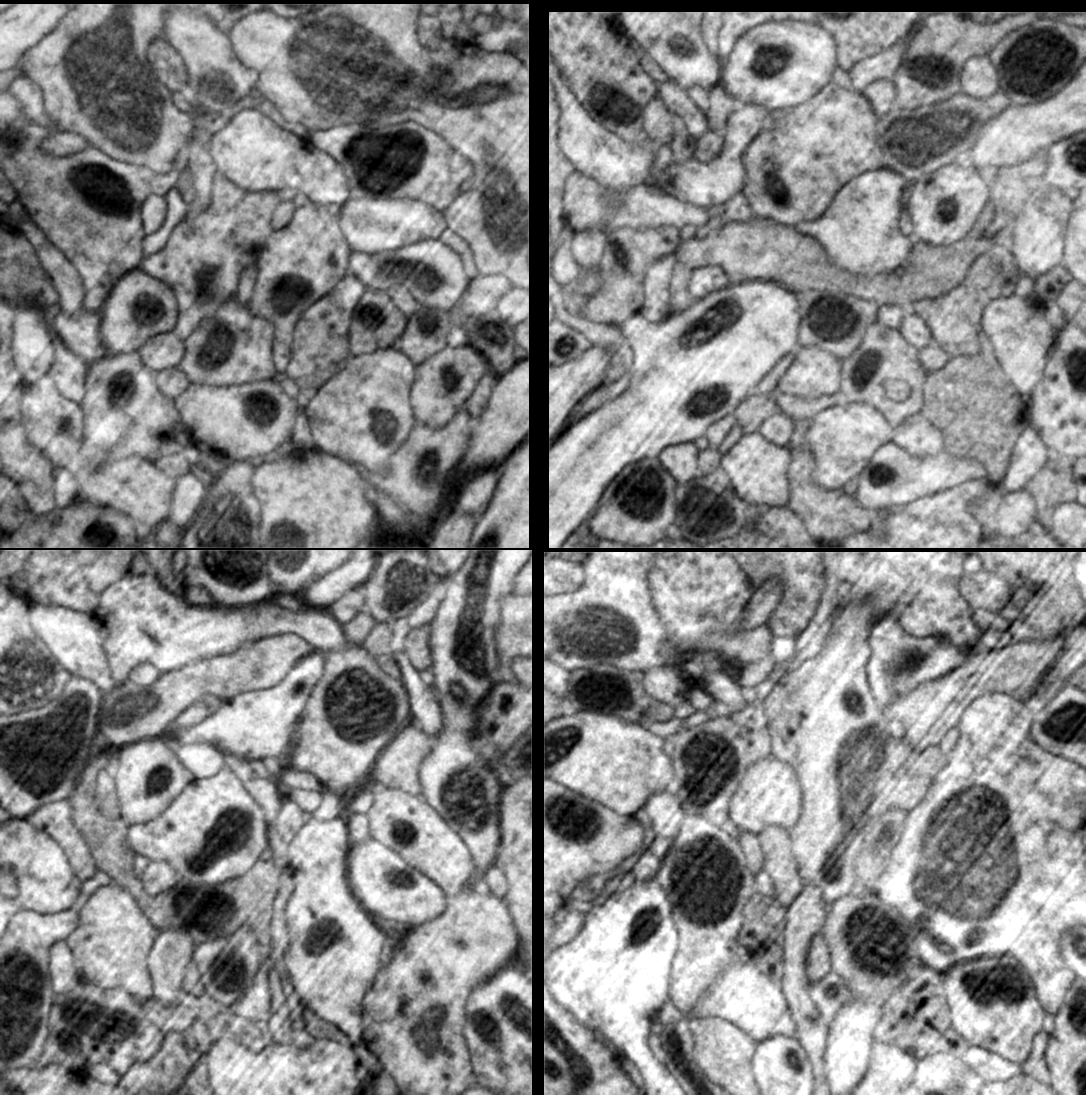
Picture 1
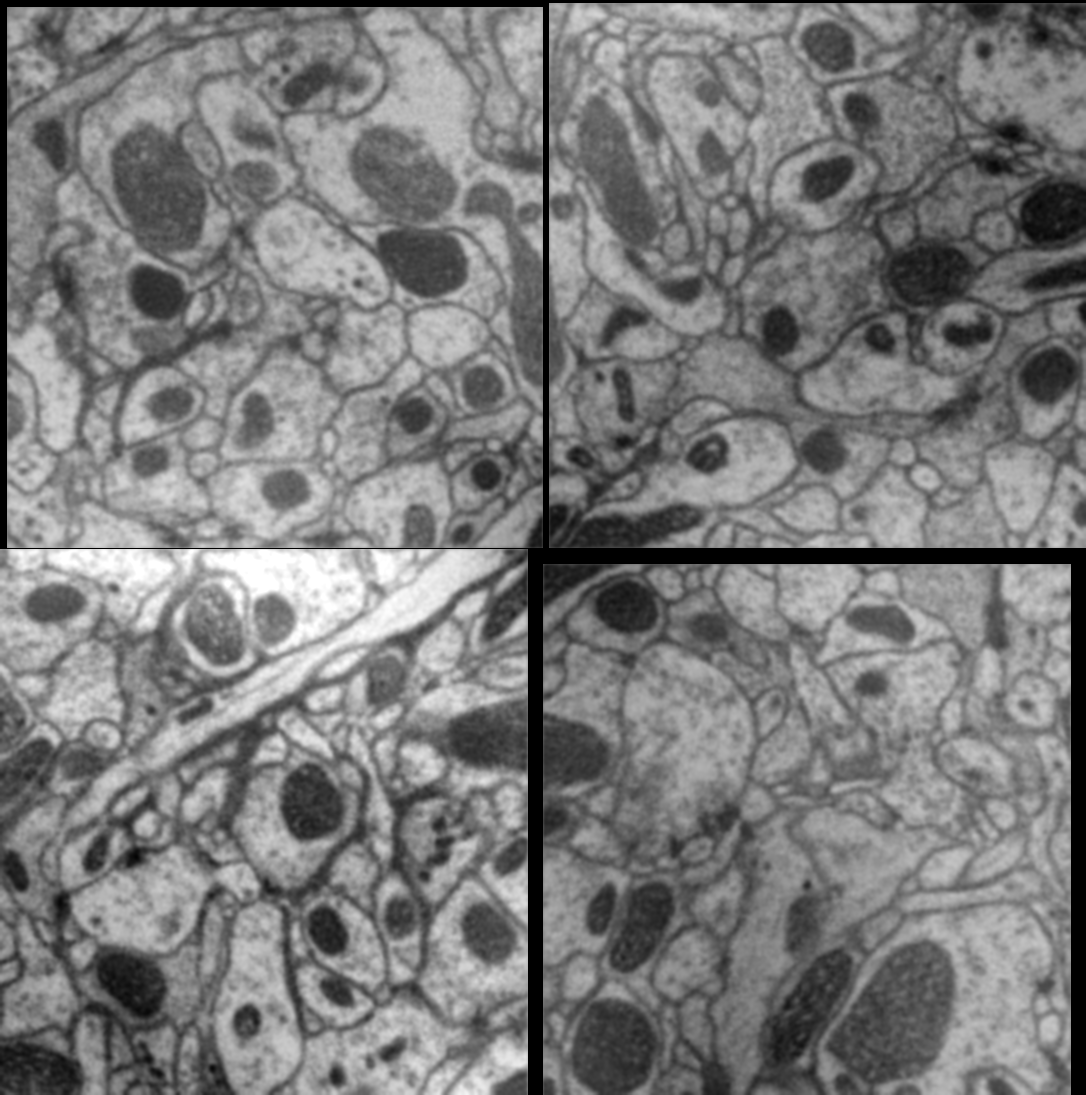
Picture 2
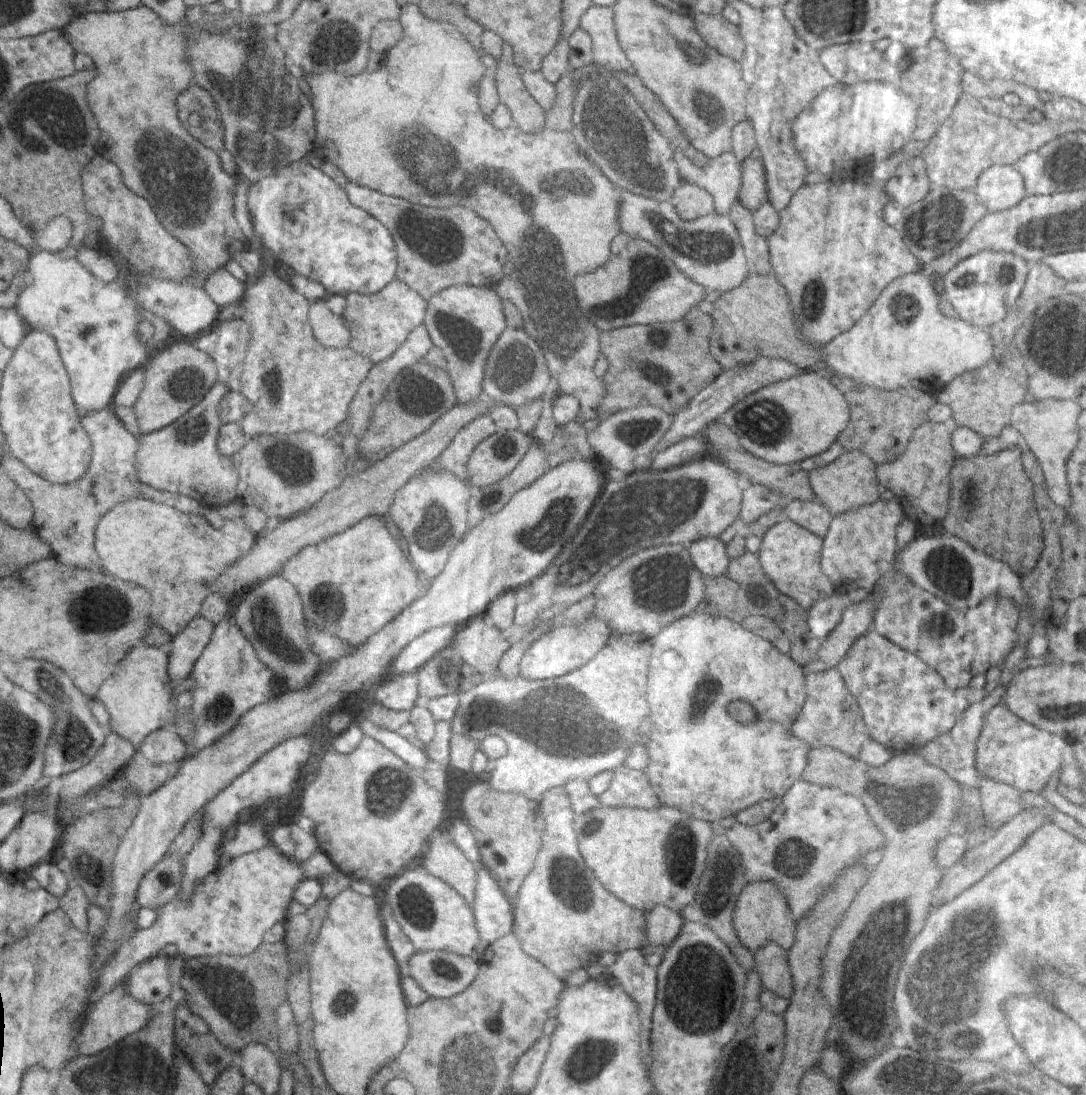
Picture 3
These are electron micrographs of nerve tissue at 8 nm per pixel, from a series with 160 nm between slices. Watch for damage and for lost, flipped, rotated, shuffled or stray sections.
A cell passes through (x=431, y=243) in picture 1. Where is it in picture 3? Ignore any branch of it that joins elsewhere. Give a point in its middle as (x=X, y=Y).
(x=516, y=373)

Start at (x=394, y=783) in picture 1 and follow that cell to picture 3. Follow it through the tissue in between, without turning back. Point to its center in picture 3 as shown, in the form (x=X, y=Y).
(x=444, y=860)

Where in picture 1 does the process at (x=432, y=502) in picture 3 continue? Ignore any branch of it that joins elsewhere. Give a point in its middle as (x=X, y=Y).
(x=363, y=415)

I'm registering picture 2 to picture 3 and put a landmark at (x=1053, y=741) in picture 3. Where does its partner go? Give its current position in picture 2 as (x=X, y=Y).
(x=994, y=803)

